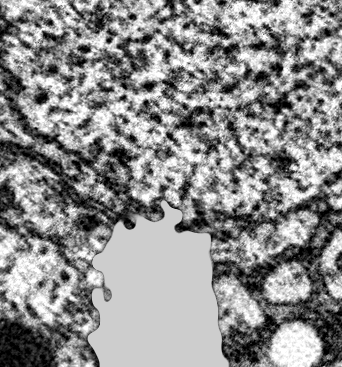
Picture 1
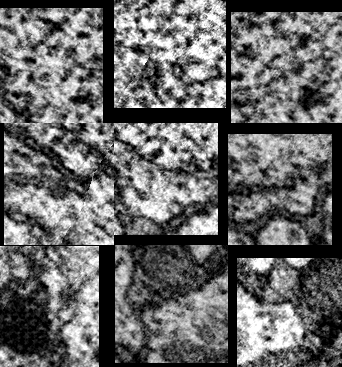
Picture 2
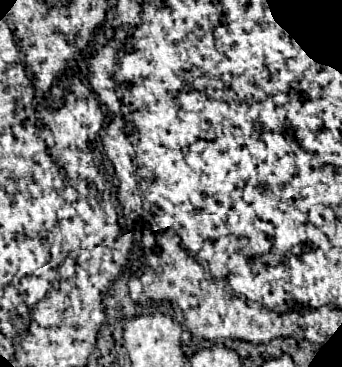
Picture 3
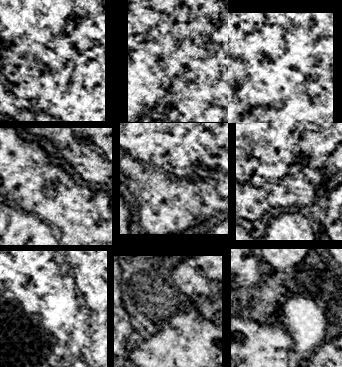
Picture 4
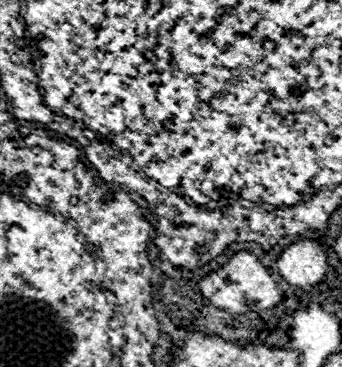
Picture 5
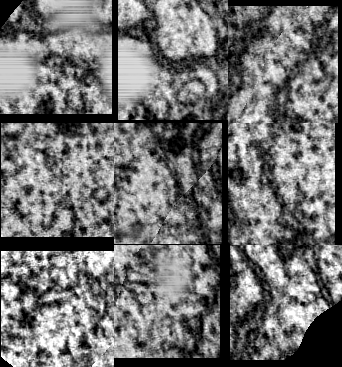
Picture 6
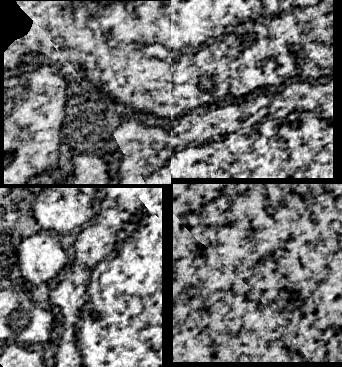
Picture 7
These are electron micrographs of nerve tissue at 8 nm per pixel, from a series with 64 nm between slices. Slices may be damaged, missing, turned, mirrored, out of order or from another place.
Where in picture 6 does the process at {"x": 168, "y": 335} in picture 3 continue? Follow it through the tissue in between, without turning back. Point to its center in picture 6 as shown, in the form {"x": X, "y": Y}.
{"x": 184, "y": 29}

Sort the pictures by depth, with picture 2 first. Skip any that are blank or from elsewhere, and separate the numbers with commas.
2, 7, 4, 5, 1, 6, 3

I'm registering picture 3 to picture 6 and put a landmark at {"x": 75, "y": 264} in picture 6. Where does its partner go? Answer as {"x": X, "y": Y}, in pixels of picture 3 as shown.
{"x": 251, "y": 123}

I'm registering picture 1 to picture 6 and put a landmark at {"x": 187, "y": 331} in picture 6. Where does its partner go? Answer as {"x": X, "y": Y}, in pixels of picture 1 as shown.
{"x": 20, "y": 64}

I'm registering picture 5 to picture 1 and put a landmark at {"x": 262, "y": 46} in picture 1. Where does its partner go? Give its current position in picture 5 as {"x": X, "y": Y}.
{"x": 289, "y": 31}

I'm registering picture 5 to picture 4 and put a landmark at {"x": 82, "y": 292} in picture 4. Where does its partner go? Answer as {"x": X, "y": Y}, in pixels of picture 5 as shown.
{"x": 105, "y": 296}

